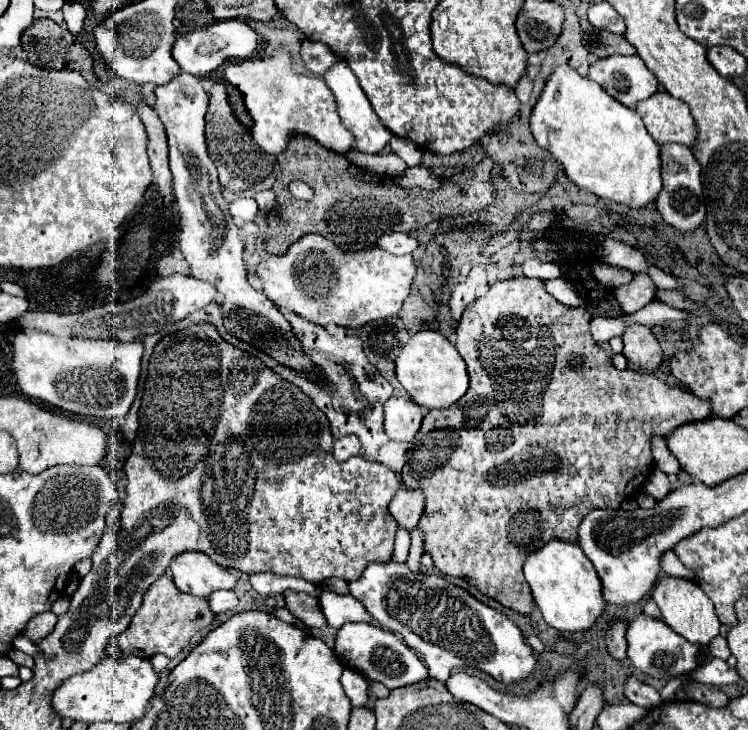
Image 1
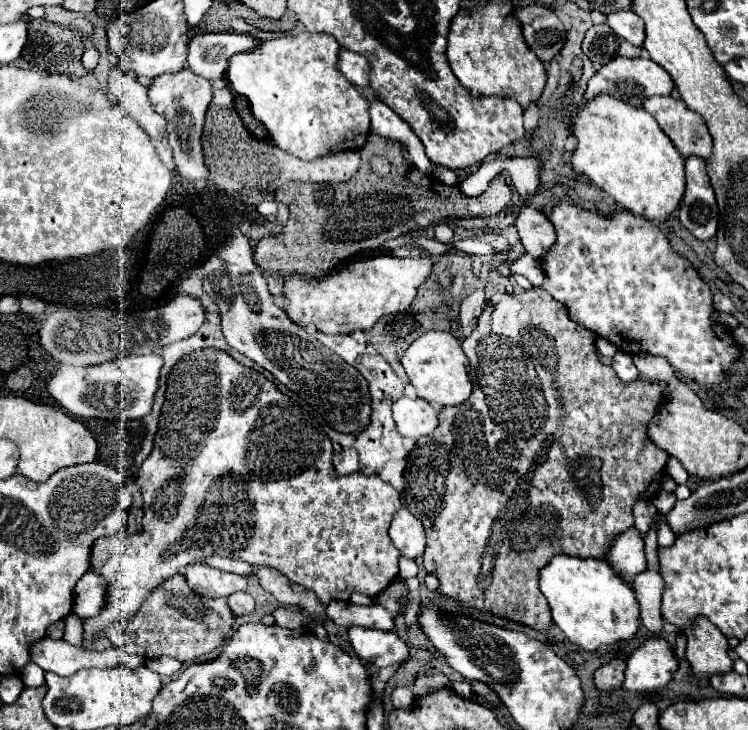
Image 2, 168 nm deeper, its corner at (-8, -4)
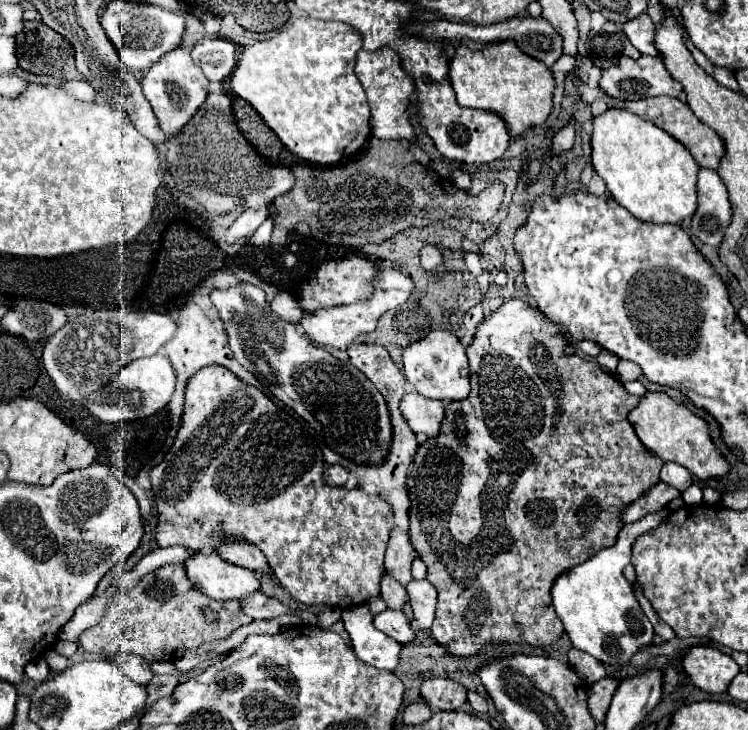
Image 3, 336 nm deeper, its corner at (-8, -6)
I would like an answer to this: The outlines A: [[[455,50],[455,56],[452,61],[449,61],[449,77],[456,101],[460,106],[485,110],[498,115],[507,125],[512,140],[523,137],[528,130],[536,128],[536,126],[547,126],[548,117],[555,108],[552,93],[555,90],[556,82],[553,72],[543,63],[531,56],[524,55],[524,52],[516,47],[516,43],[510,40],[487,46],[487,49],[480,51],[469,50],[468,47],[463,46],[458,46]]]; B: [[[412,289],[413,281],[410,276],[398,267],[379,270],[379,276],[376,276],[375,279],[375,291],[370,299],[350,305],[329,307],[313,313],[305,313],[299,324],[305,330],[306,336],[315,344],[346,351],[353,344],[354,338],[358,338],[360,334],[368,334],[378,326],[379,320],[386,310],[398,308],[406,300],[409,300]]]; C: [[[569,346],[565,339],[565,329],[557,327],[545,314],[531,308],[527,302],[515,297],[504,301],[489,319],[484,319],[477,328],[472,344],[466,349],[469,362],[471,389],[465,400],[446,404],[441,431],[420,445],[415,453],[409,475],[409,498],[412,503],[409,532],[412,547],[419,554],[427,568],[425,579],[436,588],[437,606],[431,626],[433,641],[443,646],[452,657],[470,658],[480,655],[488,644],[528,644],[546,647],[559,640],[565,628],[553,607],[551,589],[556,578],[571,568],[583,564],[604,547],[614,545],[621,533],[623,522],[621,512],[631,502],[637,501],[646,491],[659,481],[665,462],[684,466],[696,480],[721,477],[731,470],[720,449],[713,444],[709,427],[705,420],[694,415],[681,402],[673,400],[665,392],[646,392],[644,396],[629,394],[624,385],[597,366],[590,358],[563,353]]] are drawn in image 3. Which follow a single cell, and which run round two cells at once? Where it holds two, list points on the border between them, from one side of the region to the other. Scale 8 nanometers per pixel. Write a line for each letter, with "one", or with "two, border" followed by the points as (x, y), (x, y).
A: one
B: one
C: two, border (640, 397), (637, 404), (627, 414), (627, 419), (635, 435), (664, 463)

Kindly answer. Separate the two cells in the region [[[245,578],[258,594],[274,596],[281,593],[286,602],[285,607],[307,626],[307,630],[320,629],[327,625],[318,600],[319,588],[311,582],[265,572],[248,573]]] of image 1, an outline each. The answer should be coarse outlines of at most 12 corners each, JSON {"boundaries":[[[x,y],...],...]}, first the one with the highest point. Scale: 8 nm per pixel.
{"boundaries":[[[248,573],[252,588],[264,596],[285,590],[317,597],[319,588],[296,577]],[[285,590],[285,607],[307,630],[327,625],[318,596]]]}

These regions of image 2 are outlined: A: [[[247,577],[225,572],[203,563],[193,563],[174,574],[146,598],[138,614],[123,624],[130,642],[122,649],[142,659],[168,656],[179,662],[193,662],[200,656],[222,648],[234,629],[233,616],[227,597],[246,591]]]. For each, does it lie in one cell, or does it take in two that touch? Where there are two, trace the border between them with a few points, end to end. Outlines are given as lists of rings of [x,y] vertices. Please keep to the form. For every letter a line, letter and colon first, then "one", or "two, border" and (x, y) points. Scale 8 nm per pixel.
A: two, border (182, 573), (187, 585), (200, 595), (207, 597), (223, 596), (226, 598)

